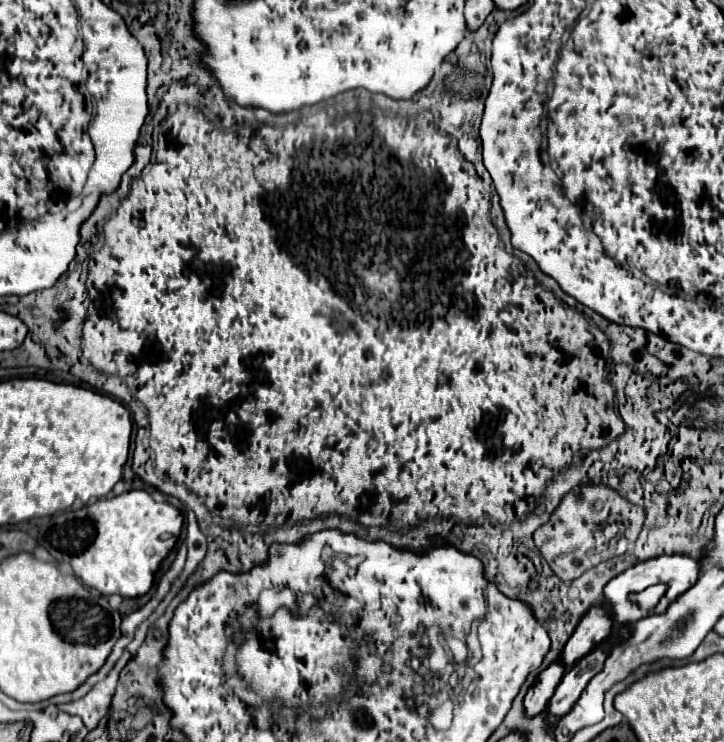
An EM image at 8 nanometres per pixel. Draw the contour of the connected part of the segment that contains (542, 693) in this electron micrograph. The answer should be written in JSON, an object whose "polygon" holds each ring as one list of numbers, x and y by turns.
{"polygon":[[556,660,554,664,550,664,546,670,542,670,538,674,536,682,530,686,530,690,524,698,524,708,526,708,528,716,536,716,546,708,550,696,554,694,556,686,560,684,564,672,566,672,566,666,560,660]]}

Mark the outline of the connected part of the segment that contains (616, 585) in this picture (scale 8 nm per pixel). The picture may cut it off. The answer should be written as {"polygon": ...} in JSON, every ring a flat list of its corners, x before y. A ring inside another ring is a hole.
{"polygon":[[676,554,676,556,658,556,658,558,650,558,650,560,644,560,644,562,638,562,636,566,624,570,620,576,612,578,606,588,604,588,604,598,608,600,610,608,612,608,612,618,620,624,626,624,626,622,638,622,642,616,648,616,650,612,648,610,642,610,630,596,634,592,640,592,652,584,668,584,668,592,660,598,658,606,652,608,652,612,660,614,668,608,668,604,672,600,676,600,680,594,684,594,690,586,694,586,696,578,698,578,698,572,700,572,700,566,702,566,702,556,694,558,694,556,682,556,682,554]]}

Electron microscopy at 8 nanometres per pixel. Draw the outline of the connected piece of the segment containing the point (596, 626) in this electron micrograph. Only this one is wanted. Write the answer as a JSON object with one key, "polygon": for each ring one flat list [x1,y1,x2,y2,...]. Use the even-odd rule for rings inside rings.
{"polygon":[[602,604,592,606,586,612,586,616,582,616,580,624,570,636,560,660,566,666,576,664,582,656,586,656,586,652,592,652,602,640,606,640,606,636,610,636,610,628,614,628,614,620,610,620,610,612,606,612]]}

